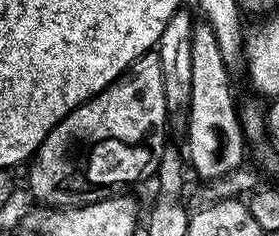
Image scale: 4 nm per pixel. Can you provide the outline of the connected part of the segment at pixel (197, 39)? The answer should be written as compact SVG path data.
M205 21L197 22L192 37L192 93L186 119L188 125L188 161L204 181L219 179L243 164L245 132L234 105L230 69L223 60L215 31Z

